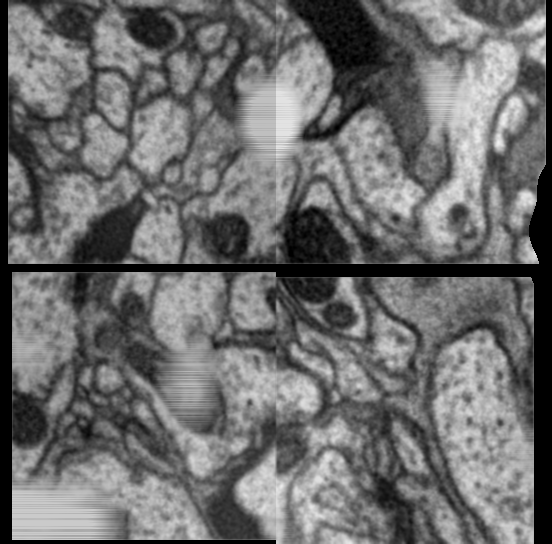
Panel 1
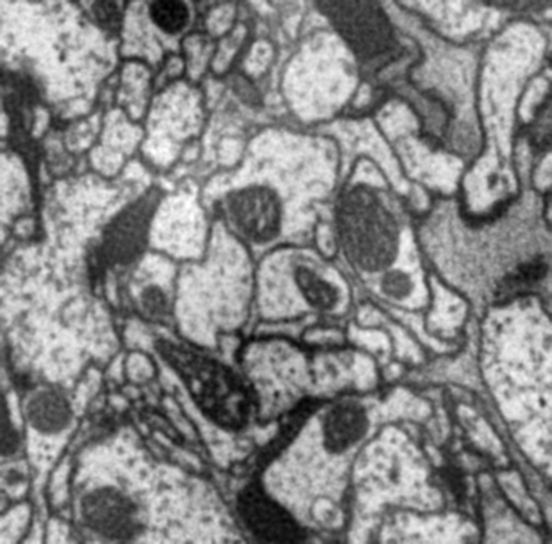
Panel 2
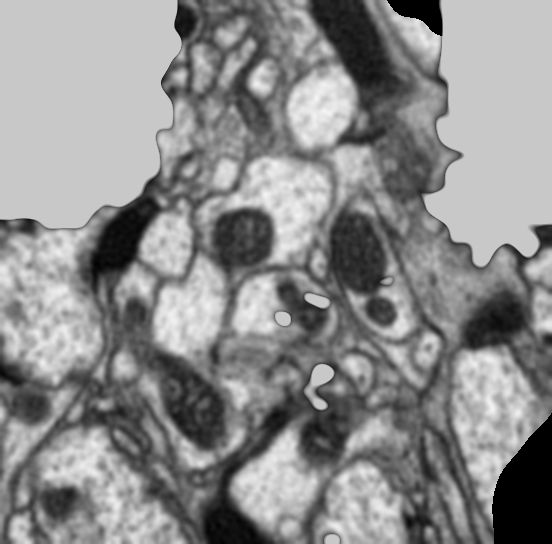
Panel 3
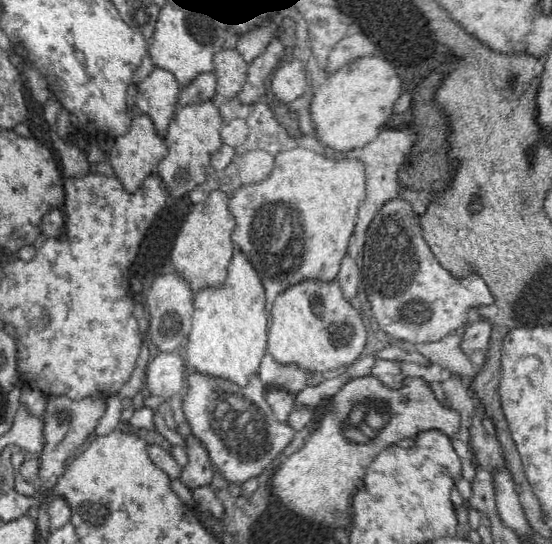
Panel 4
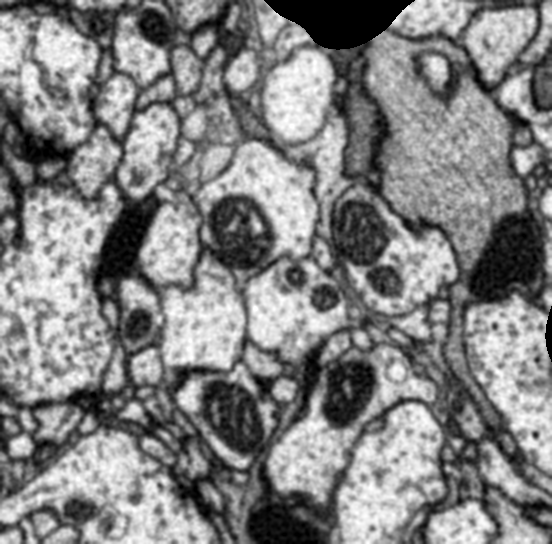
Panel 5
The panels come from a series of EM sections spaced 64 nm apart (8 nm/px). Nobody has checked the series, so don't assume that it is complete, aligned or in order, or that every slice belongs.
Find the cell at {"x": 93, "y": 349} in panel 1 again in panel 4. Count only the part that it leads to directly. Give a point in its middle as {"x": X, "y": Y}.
{"x": 236, "y": 421}

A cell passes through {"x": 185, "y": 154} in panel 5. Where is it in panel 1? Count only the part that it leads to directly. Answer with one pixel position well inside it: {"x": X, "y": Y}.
{"x": 171, "y": 175}

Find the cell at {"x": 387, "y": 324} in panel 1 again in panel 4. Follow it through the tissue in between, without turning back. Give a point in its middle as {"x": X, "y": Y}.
{"x": 477, "y": 337}

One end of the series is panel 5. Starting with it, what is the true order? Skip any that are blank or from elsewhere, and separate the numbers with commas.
5, 4, 3, 2, 1

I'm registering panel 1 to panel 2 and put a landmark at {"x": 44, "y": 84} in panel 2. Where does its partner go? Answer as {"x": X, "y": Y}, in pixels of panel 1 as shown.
{"x": 15, "y": 87}

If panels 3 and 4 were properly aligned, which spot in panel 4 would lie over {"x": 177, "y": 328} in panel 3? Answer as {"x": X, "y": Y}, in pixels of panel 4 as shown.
{"x": 219, "y": 340}

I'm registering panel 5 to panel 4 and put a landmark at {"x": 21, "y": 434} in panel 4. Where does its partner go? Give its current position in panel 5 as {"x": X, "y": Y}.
{"x": 5, "y": 443}

